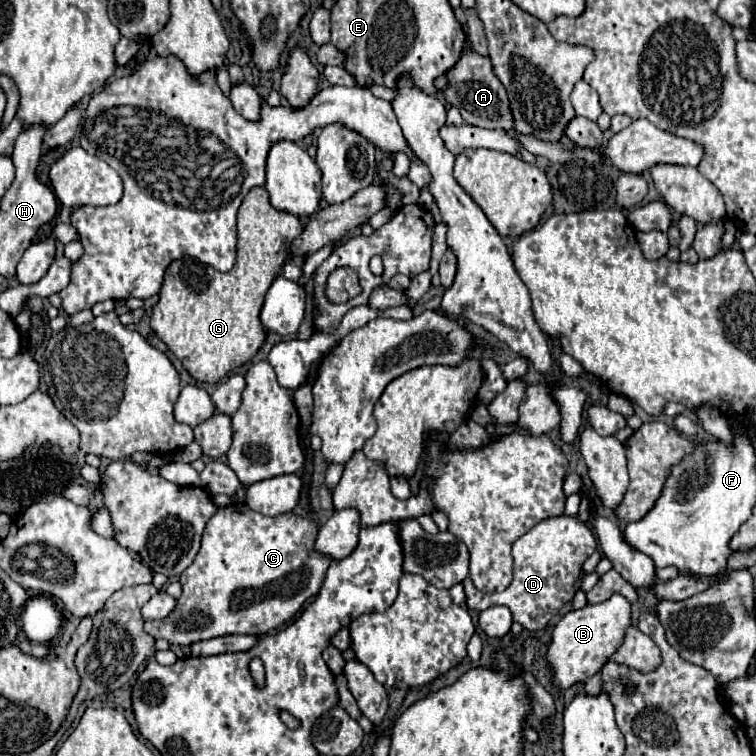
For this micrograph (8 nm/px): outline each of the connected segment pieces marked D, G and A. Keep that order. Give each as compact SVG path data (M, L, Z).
M561 513L557 517L543 519L515 541L515 573L511 585L503 593L483 593L475 589L469 577L463 581L467 593L467 607L483 611L493 605L505 605L511 609L513 619L519 621L527 631L543 629L551 621L551 617L573 599L575 583L581 577L583 563L595 549L595 533L587 523L579 519L579 515L569 517Z
M257 187L245 195L237 213L237 259L231 271L227 273L213 271L213 267L207 267L205 263L193 257L175 259L167 267L165 279L159 291L159 301L151 313L151 329L183 361L183 367L191 373L195 381L217 383L235 367L245 365L259 351L259 347L265 341L265 329L259 321L265 293L283 267L283 261L287 257L287 247L295 237L301 235L301 231L303 227L299 219L291 213L275 209L269 203L267 189Z
M475 51L463 53L459 63L447 71L449 87L445 89L445 99L449 105L455 105L465 123L487 127L487 129L513 129L513 115L509 109L509 97L499 77L493 73L493 65L489 57L483 57Z

